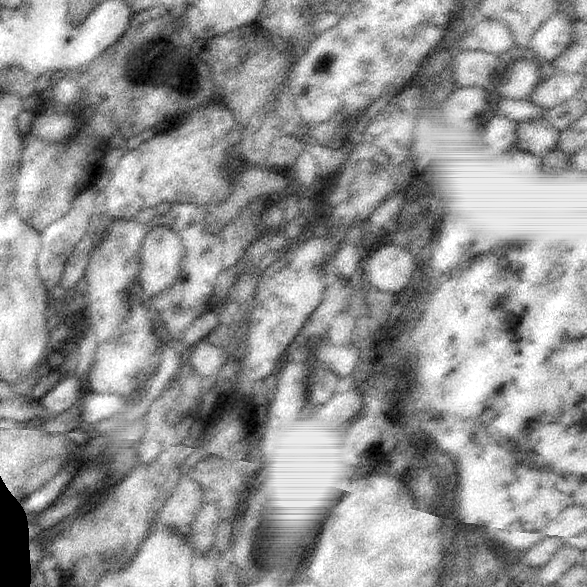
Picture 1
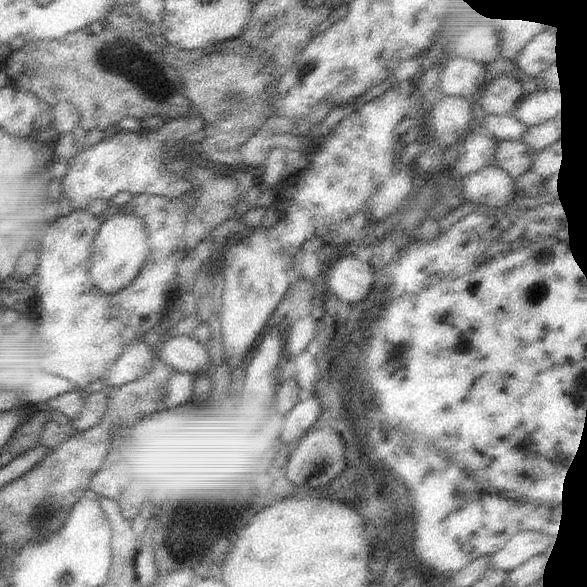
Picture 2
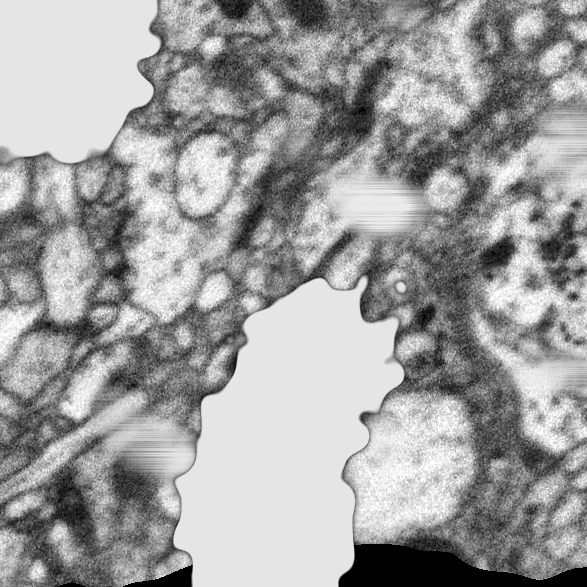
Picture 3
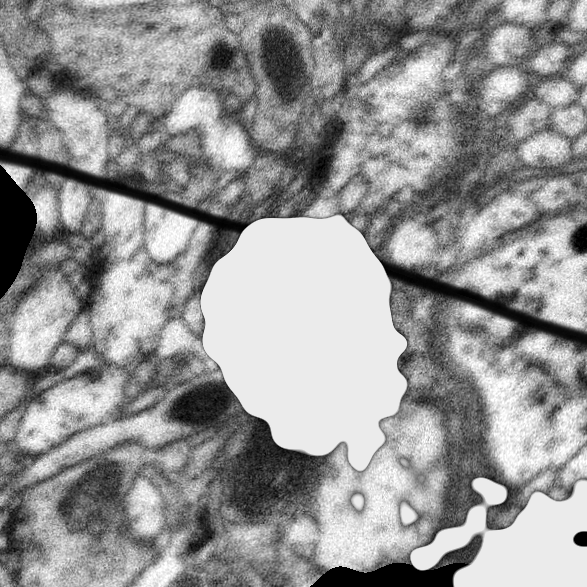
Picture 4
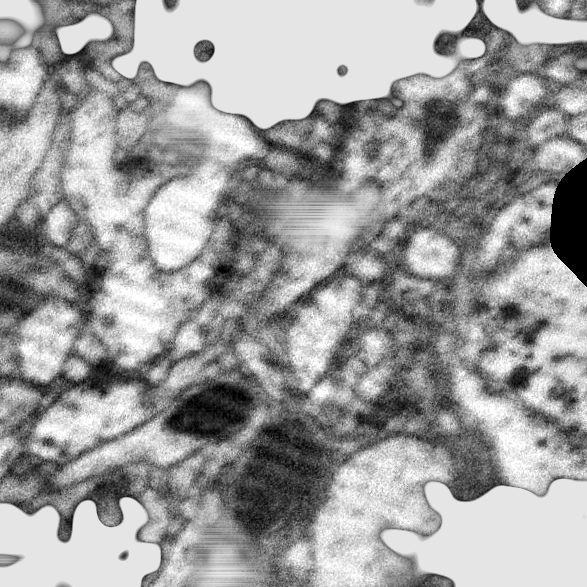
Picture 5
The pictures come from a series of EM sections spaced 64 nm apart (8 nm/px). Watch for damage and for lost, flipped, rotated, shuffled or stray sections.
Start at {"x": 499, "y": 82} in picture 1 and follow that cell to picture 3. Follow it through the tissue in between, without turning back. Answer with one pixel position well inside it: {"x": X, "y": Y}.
{"x": 581, "y": 0}

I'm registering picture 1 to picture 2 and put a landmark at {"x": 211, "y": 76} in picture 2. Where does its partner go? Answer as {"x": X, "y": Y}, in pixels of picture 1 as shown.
{"x": 236, "y": 65}

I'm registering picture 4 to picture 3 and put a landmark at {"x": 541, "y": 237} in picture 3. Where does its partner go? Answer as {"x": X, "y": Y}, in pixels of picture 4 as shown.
{"x": 501, "y": 288}

